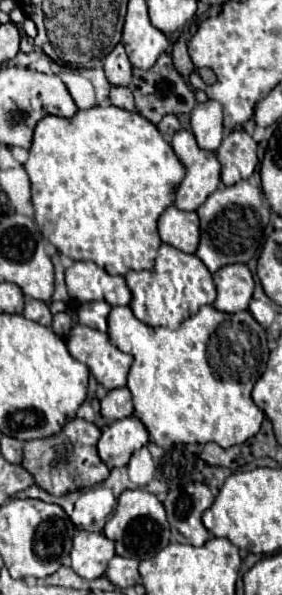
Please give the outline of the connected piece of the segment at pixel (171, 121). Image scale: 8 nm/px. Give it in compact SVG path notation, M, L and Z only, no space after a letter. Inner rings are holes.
M167 115L167 117L161 119L161 123L157 125L157 129L163 133L165 139L171 139L181 129L181 123L179 123L179 119L175 115Z

